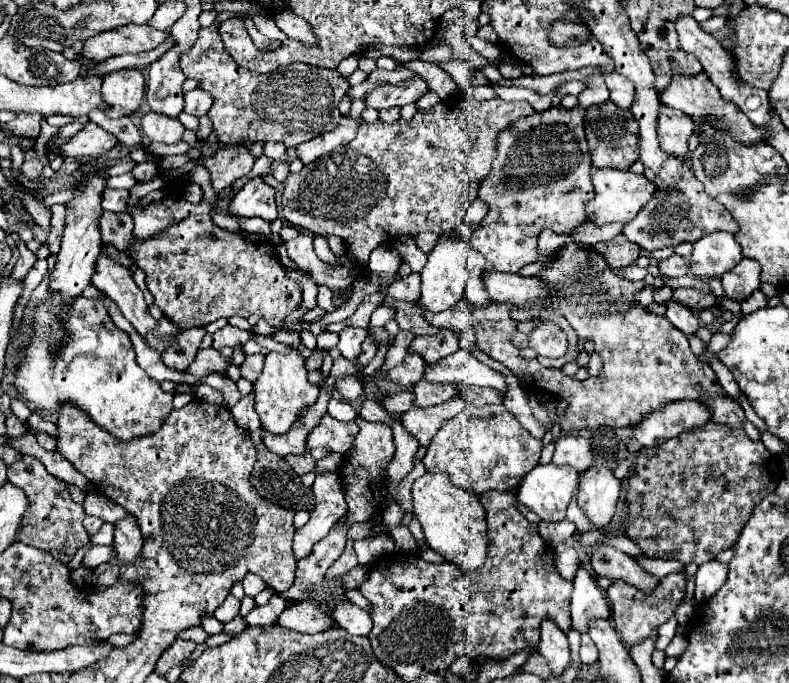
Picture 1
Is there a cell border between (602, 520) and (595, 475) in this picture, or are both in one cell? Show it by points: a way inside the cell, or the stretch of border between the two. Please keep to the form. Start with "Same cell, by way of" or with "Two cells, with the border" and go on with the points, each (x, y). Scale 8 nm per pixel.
Same cell, by way of (600, 497)

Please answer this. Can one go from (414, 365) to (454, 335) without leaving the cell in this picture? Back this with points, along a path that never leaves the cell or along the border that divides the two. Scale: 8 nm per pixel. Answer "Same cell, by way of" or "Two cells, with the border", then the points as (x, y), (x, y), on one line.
Two cells, with the border (409, 353), (418, 352), (418, 354), (421, 354), (423, 356), (423, 359), (427, 362), (427, 365)

